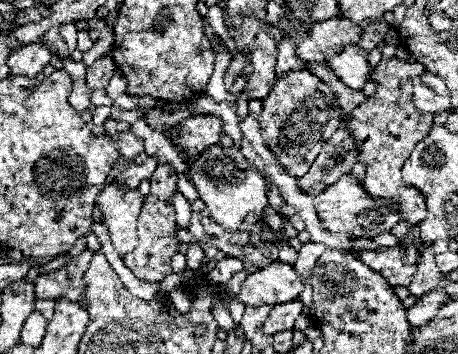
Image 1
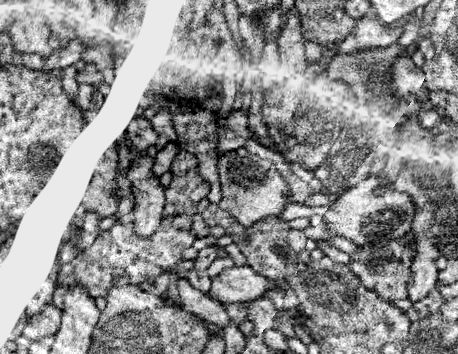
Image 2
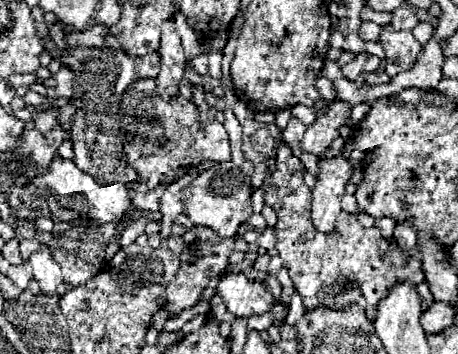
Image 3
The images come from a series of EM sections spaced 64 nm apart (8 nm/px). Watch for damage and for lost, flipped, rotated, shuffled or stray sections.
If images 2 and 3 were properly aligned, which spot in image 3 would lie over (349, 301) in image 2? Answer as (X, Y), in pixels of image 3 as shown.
(117, 284)

